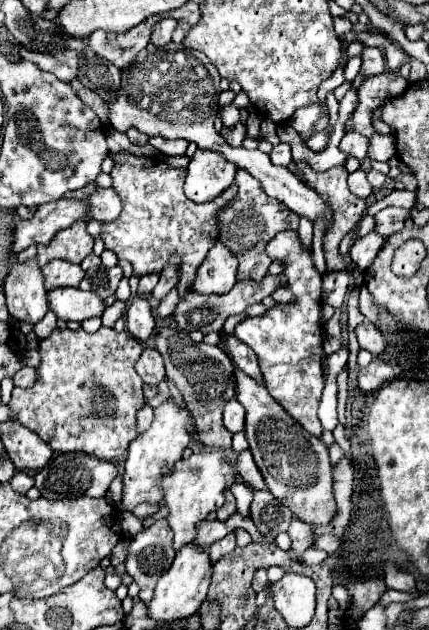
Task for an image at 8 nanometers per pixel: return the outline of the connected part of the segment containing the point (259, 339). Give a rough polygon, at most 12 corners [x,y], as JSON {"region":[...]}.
{"region":[[294,231],[266,247],[296,303],[244,319],[270,395],[322,435],[322,275]]}

